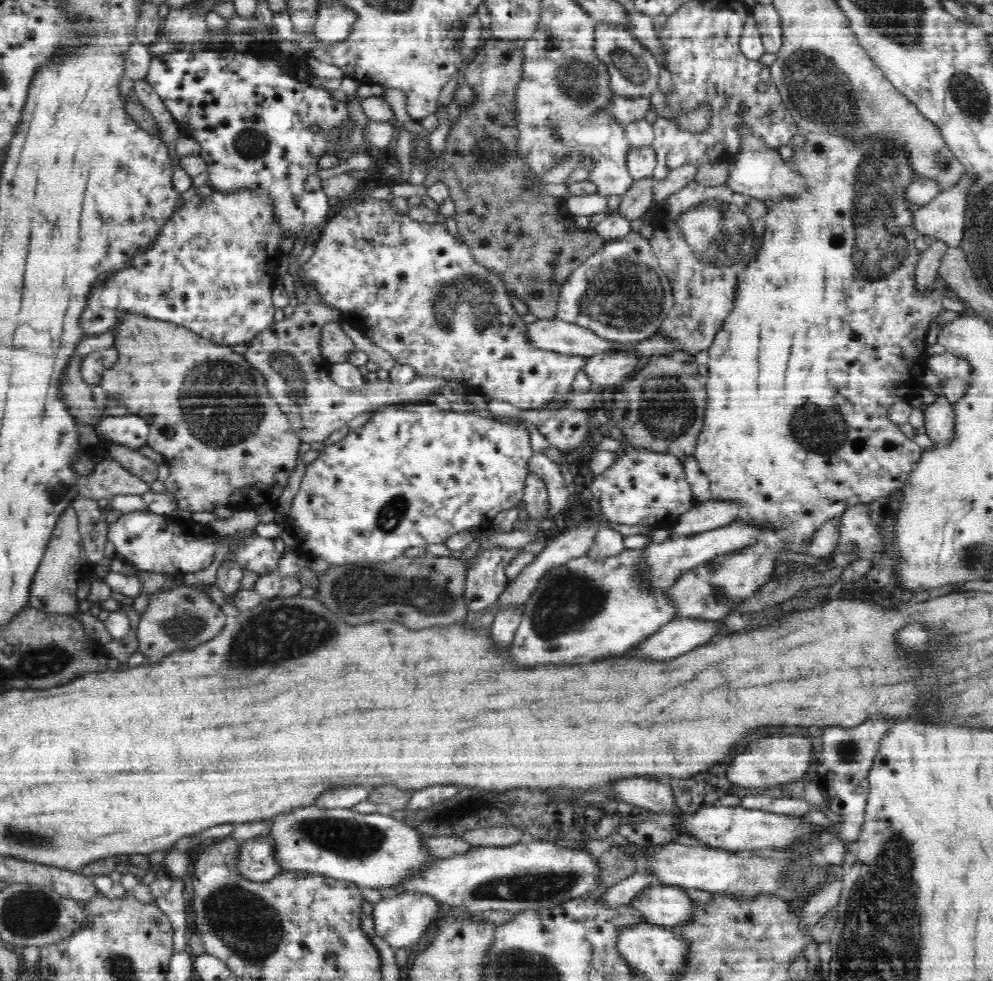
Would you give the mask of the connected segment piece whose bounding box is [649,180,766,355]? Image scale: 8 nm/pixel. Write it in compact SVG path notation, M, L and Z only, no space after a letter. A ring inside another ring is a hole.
M694 180L690 181L684 188L674 194L667 196L660 204L656 205L652 214L653 234L649 241L658 259L658 264L665 272L673 290L675 304L670 310L666 320L662 322L658 335L674 339L676 347L692 355L708 350L717 332L721 330L725 319L733 312L734 300L737 298L738 272L747 264L746 260L730 266L714 266L713 264L702 264L694 251L689 247L684 235L677 225L677 218L688 209L703 205L707 200L718 200L724 203L736 204L743 209L744 213L752 220L754 230L754 252L758 246L762 246L764 230L766 230L766 206L750 196L734 192L728 185L707 187Z

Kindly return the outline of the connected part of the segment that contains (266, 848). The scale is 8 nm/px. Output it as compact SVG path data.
M272 837L250 838L240 843L241 856L238 856L238 875L253 881L272 880L283 872L276 860L276 843Z

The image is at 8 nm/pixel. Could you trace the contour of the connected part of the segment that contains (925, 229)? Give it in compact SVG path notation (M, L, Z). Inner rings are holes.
M965 173L956 186L936 195L928 204L913 212L918 234L943 240L948 247L958 247L963 239L967 190L973 176Z

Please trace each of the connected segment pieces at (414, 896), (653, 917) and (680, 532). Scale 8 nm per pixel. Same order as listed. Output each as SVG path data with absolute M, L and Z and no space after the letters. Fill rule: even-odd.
M404 891L393 894L391 897L383 897L379 902L374 903L374 912L371 916L374 919L376 936L382 938L387 945L395 949L406 949L417 946L426 934L428 926L436 922L440 912L440 901L434 899L428 893Z
M656 884L629 904L638 909L650 925L680 927L694 918L694 900L690 900L682 887Z
M714 500L699 503L682 516L677 528L672 530L670 538L690 536L733 523L739 516L738 503L734 500Z

